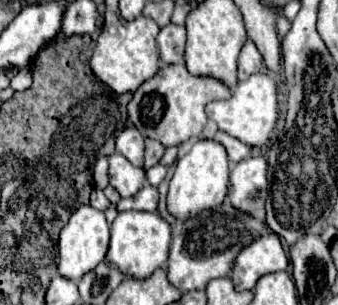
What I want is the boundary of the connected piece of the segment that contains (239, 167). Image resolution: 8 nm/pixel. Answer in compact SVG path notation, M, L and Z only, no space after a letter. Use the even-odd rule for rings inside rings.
M262 156L246 158L232 166L228 198L238 212L258 214L268 198L268 164Z

